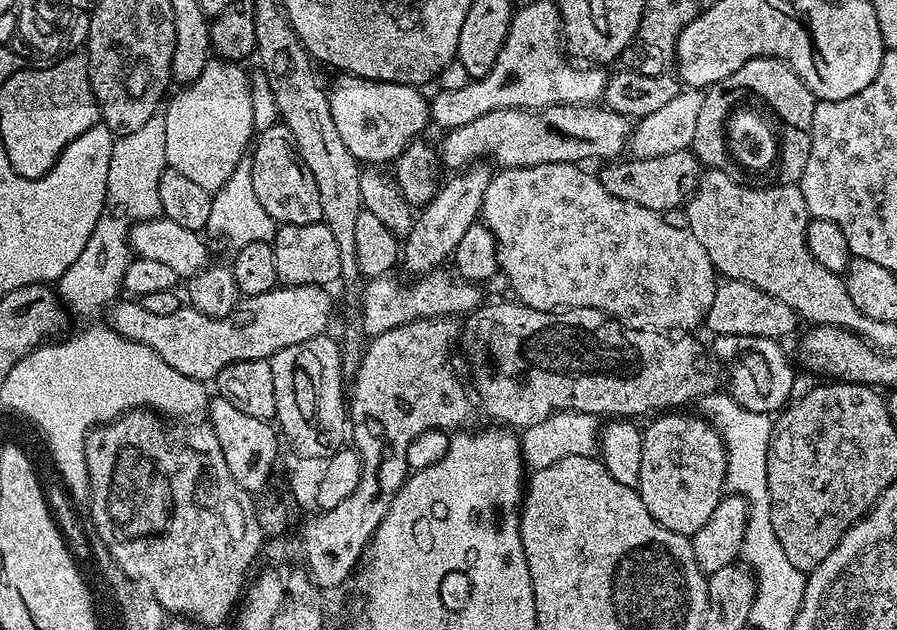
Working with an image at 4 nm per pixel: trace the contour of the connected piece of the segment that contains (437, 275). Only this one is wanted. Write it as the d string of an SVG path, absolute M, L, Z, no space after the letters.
M433 270L413 279L409 288L403 288L388 274L369 279L363 285L364 297L360 300L360 312L364 315L363 331L369 337L380 336L386 330L394 330L394 326L402 326L412 320L460 318L463 312L474 311L480 304L480 292L476 289L479 287L471 280L457 278L451 271L440 271L444 270Z

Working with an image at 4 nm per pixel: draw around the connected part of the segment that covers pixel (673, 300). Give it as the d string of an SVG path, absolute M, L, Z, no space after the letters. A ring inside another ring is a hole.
M550 162L526 166L525 168L505 168L497 171L492 177L490 186L486 186L484 206L482 209L482 223L492 231L496 239L496 258L499 271L504 272L510 287L516 291L515 299L521 304L530 306L534 310L554 312L566 308L597 308L619 320L626 328L650 328L653 330L692 330L695 324L705 323L710 302L714 302L714 294L718 283L716 267L710 262L710 254L698 238L688 231L687 227L671 224L668 218L654 210L646 210L634 202L626 202L622 198L614 198L603 188L599 179L588 172L583 172L579 163Z

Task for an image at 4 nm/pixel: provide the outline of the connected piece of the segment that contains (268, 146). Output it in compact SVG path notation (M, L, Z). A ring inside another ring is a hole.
M283 122L272 124L255 137L250 148L254 194L262 210L266 210L266 214L270 214L277 225L318 224L322 221L322 201L318 198L318 185L314 182L314 174L310 174L310 170L306 170L301 162L291 138L290 130Z

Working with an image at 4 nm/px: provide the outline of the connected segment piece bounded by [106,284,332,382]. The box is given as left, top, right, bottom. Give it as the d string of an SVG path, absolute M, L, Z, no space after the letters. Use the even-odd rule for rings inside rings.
M318 284L277 286L266 294L241 299L236 309L225 316L207 316L190 306L181 306L174 314L150 314L143 303L120 298L107 309L106 317L122 338L154 350L178 374L186 374L191 380L212 382L223 368L234 362L267 360L286 346L321 335L332 316L328 292L327 287Z

